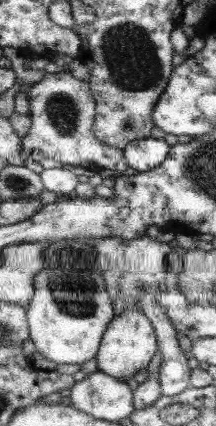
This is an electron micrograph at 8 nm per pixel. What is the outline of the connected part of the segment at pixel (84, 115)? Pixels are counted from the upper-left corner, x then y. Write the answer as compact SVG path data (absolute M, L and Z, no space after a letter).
M65 71L45 73L39 82L32 84L27 90L31 125L25 137L21 139L23 155L33 150L41 152L43 158L37 162L42 169L69 165L81 166L94 172L107 168L121 174L128 167L124 161L123 151L106 146L92 133L96 102L91 98L91 92L92 90L87 88L87 82Z

